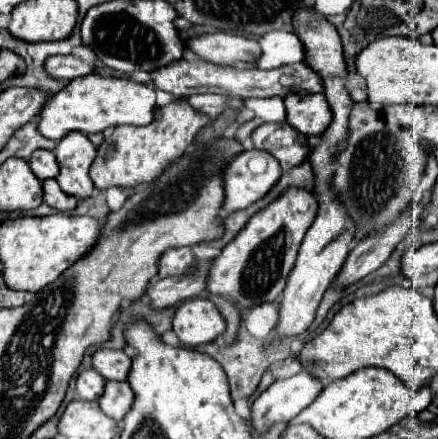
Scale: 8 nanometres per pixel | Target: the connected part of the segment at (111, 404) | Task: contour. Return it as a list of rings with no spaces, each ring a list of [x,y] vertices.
[[[107,382],[105,394],[99,398],[101,410],[115,420],[121,420],[133,404],[133,390],[129,382]]]

